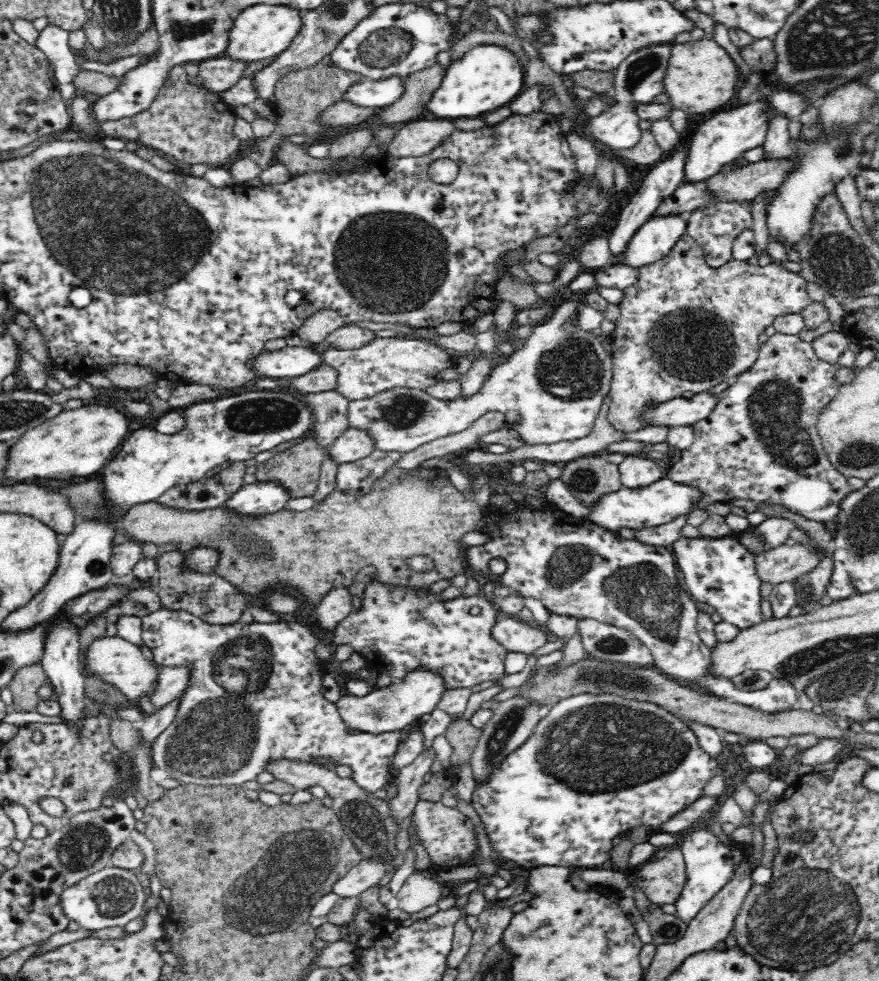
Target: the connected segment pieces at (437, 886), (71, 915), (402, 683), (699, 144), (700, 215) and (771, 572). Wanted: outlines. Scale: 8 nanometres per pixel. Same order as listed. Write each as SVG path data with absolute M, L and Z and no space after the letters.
M415 870L397 893L397 908L414 914L428 906L436 905L442 898L443 884L433 876L426 876L422 870Z
M110 866L65 888L60 895L60 908L69 922L78 925L79 929L97 931L108 927L125 927L128 922L138 918L146 897L135 870Z
M418 667L408 671L401 679L393 680L388 686L373 686L366 696L345 695L335 703L344 723L353 731L378 735L412 727L421 716L437 708L441 696L448 689L442 673Z
M750 102L729 112L715 112L713 117L699 126L690 137L690 147L685 162L683 182L688 184L702 184L715 174L722 172L739 156L763 144L768 128L768 104Z
M710 202L703 209L697 209L687 215L685 232L690 235L703 249L708 265L719 267L733 259L733 240L744 229L752 229L750 207L742 202Z
M798 542L785 543L755 556L756 574L762 584L772 587L790 583L815 567L818 557L813 548Z

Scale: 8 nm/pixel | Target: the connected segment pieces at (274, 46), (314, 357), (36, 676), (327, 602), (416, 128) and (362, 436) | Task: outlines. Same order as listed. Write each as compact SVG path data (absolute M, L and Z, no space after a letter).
M256 4L246 8L233 23L225 56L250 62L262 59L273 60L292 45L292 42L300 35L302 24L301 11L298 8L283 4Z
M287 346L275 350L261 350L251 360L251 369L262 379L290 380L310 372L324 363L318 354L305 347Z
M40 662L30 663L14 671L12 680L7 684L13 694L17 711L34 711L39 704L37 690L50 684L46 671Z
M332 588L316 608L317 626L323 632L334 633L334 630L352 614L353 597L349 590Z
M442 119L437 120L417 120L397 127L395 137L387 144L387 149L383 156L396 158L417 157L426 155L435 146L442 143L444 139L454 130L452 122Z
M348 427L330 446L333 458L339 464L363 460L377 450L376 439L370 435L368 429L360 427Z

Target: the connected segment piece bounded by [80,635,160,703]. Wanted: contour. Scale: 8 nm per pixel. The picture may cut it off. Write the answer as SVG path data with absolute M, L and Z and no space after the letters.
M106 635L104 638L91 642L91 645L88 646L86 652L83 654L80 669L84 677L95 676L95 678L99 678L104 684L115 688L120 694L136 703L141 694L148 693L148 696L150 696L151 692L155 689L160 666L148 663L144 659L141 649L134 644L130 644L130 642L124 640L121 636Z

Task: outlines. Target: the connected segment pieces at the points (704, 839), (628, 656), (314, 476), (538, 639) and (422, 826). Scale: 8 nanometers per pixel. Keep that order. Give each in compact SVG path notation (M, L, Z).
M700 828L686 834L677 847L683 854L686 880L674 903L677 916L689 922L734 878L740 864L751 854L751 846L718 839L708 828Z
M577 619L576 626L584 652L589 657L628 666L652 666L650 649L628 629L592 619Z
M304 439L292 448L258 464L257 481L278 481L293 498L317 492L324 450L316 439Z
M503 615L491 630L492 638L507 652L524 652L527 655L548 642L547 634L544 628L535 624L526 624L517 617Z
M419 800L411 814L410 836L412 843L424 846L433 864L446 866L472 864L476 854L474 845L474 825L469 817L458 809L448 808L440 802Z

